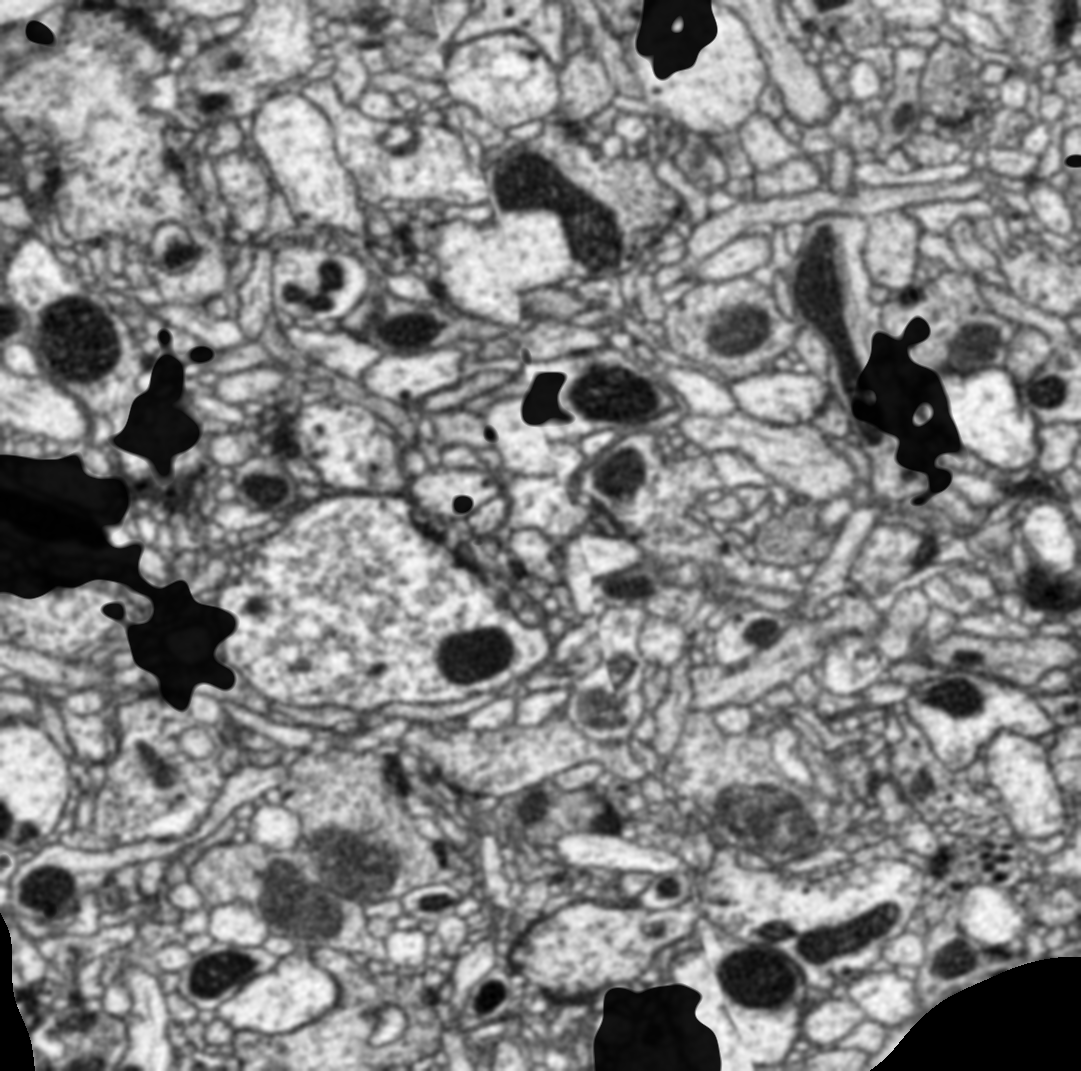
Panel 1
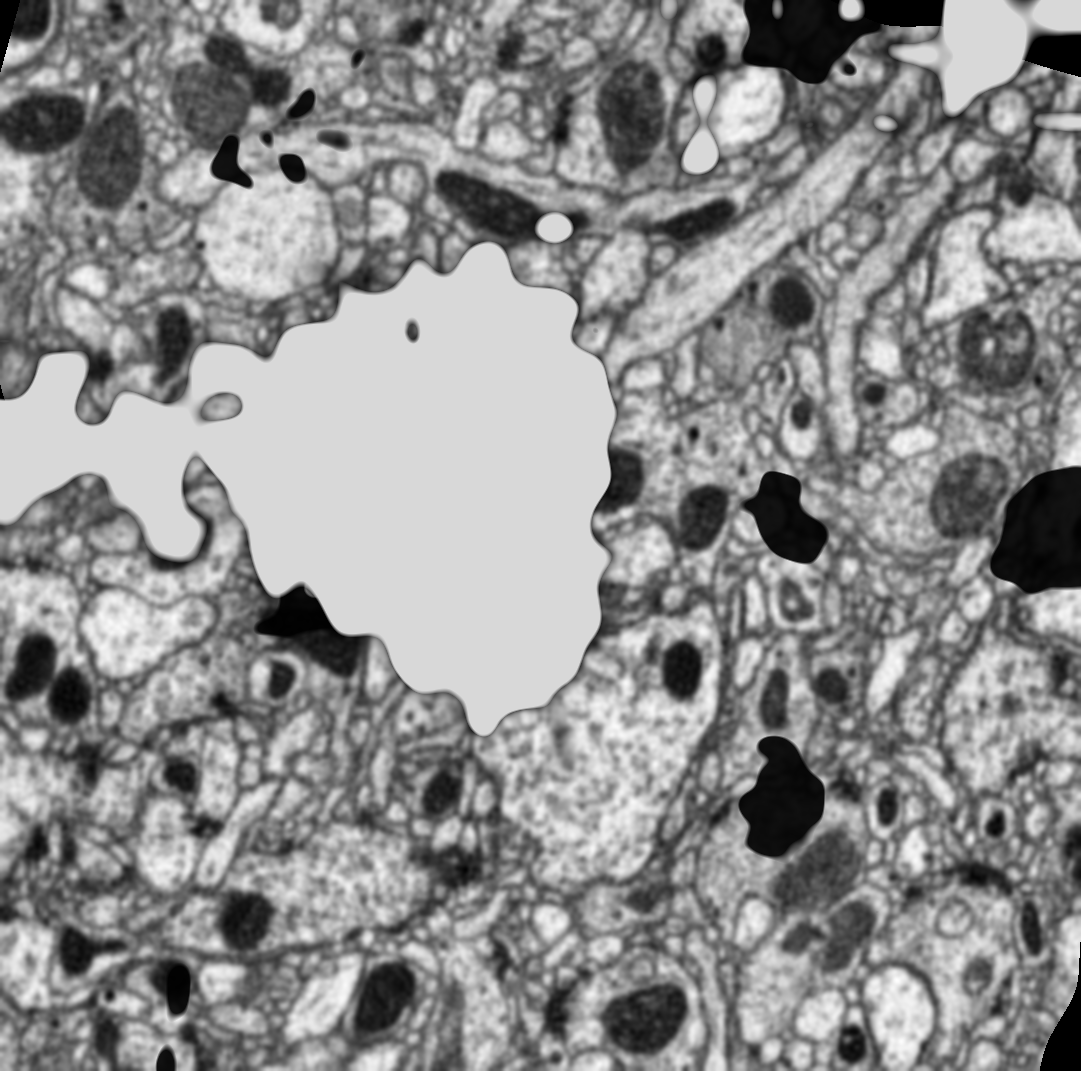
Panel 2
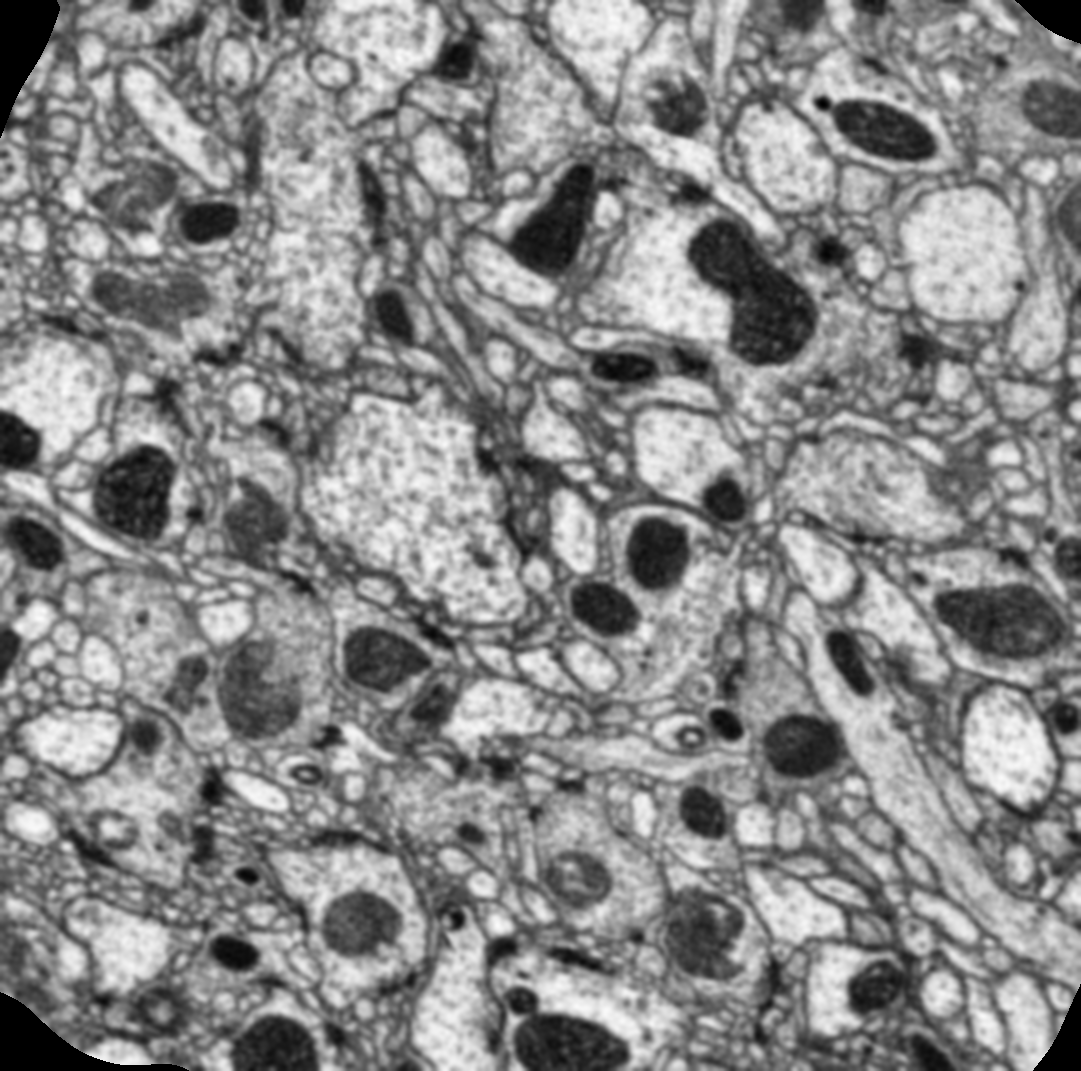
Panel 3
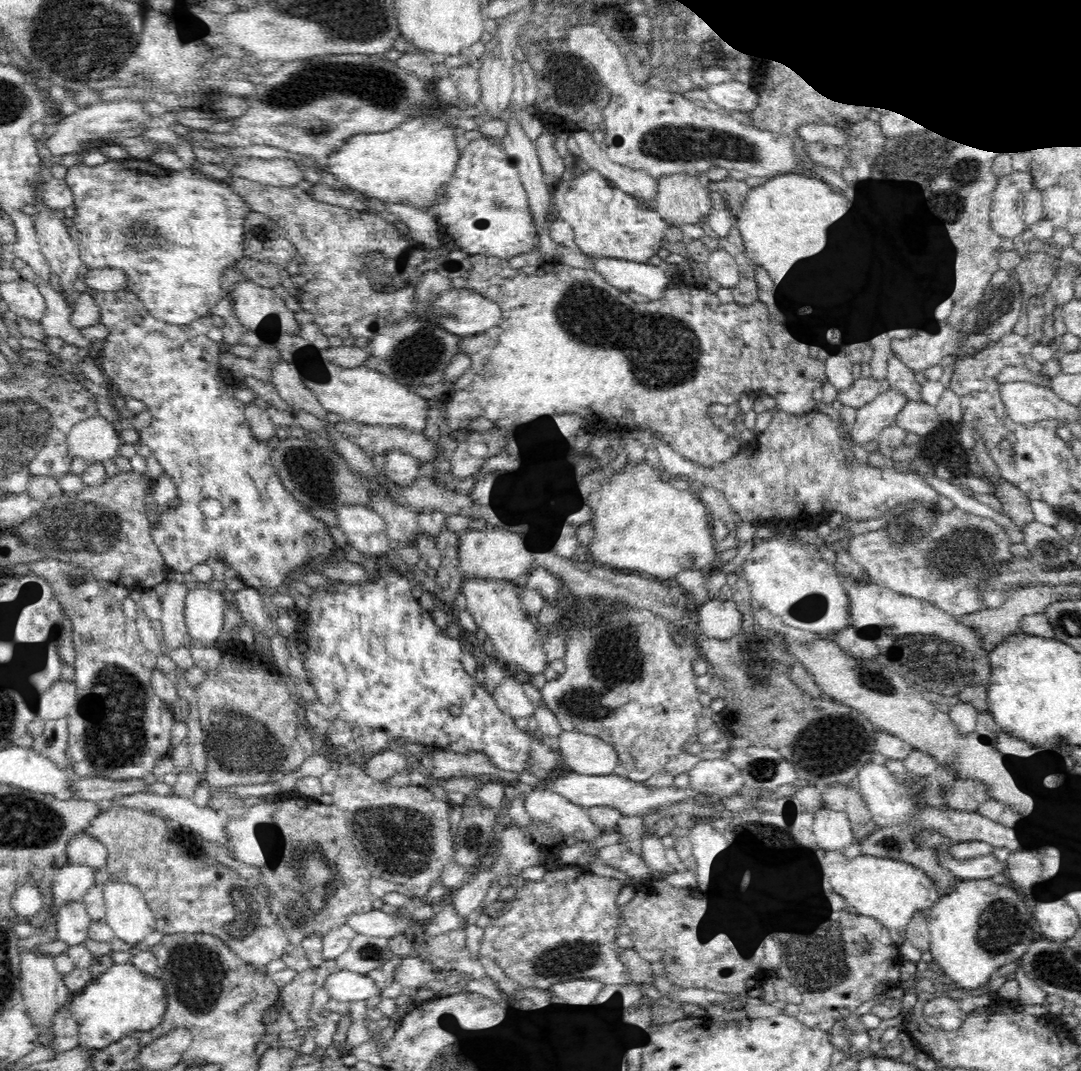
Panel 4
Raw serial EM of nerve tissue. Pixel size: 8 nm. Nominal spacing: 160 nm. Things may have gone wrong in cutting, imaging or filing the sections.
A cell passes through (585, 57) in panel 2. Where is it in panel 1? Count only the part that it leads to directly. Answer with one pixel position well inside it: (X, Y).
(962, 236)

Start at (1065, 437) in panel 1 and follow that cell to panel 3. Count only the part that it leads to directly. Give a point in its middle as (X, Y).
(1077, 778)

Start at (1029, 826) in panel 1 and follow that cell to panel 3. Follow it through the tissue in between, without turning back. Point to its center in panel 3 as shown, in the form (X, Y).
(846, 985)

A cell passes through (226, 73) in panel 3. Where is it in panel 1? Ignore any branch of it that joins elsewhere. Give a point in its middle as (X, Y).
(20, 359)

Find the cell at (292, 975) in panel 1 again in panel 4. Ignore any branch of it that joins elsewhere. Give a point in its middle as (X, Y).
(124, 1000)

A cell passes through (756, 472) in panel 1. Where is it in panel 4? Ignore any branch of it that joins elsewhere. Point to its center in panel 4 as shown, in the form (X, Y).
(721, 619)

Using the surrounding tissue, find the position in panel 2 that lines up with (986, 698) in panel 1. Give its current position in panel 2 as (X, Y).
(964, 237)

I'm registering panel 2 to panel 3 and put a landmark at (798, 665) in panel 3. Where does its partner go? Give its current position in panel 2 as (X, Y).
(706, 321)

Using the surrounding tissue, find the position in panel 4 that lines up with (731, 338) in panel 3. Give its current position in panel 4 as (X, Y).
(641, 381)

